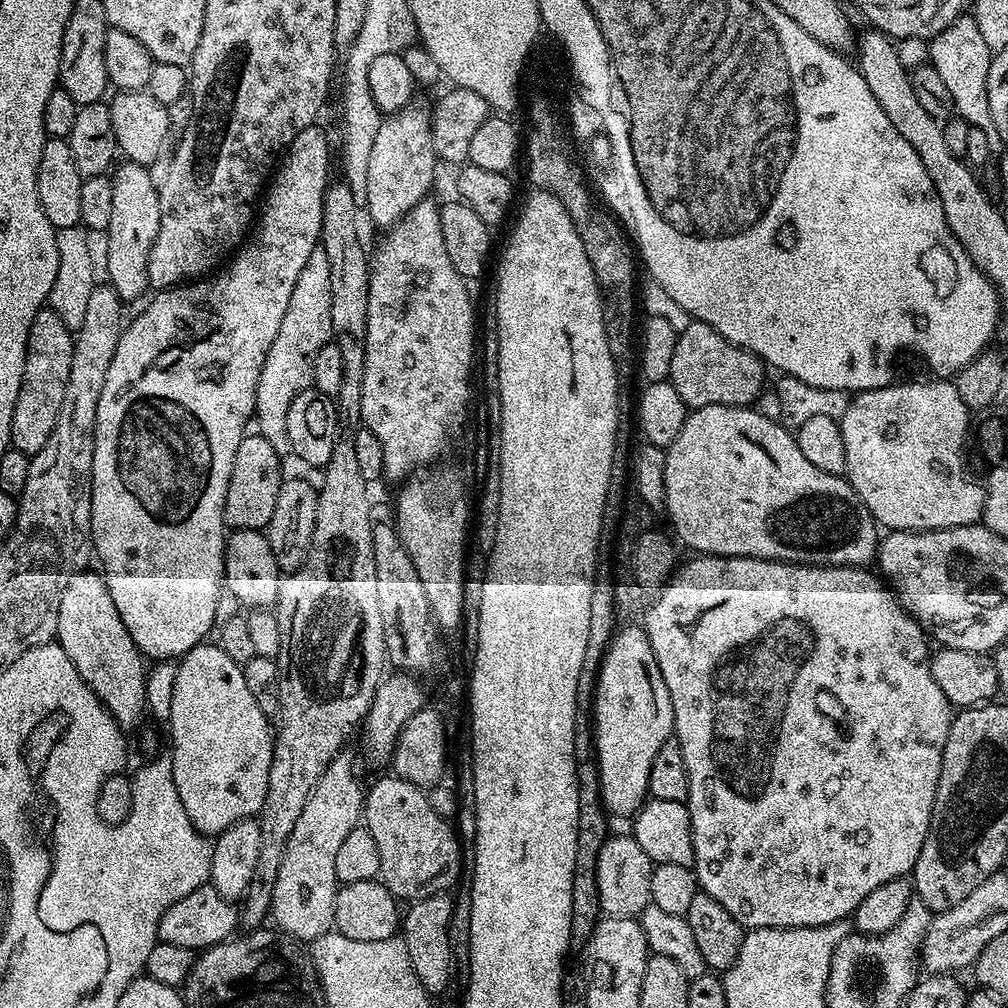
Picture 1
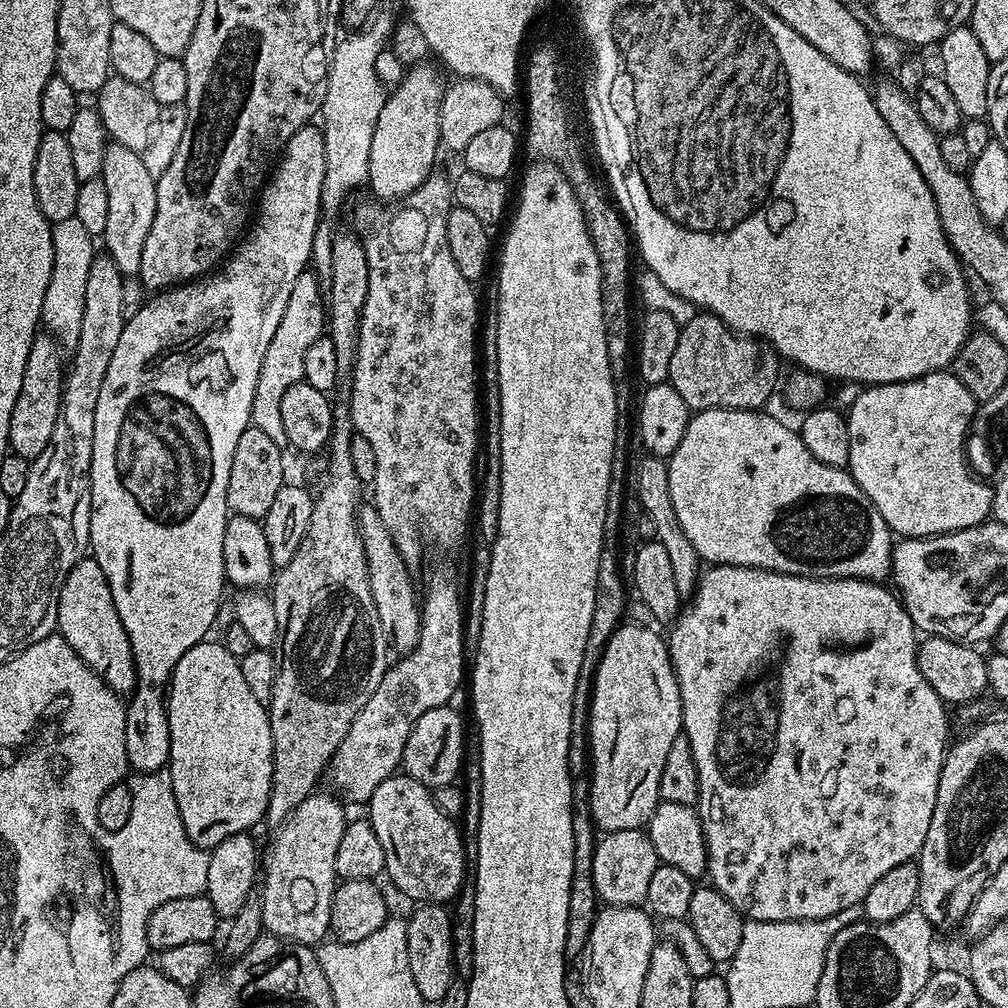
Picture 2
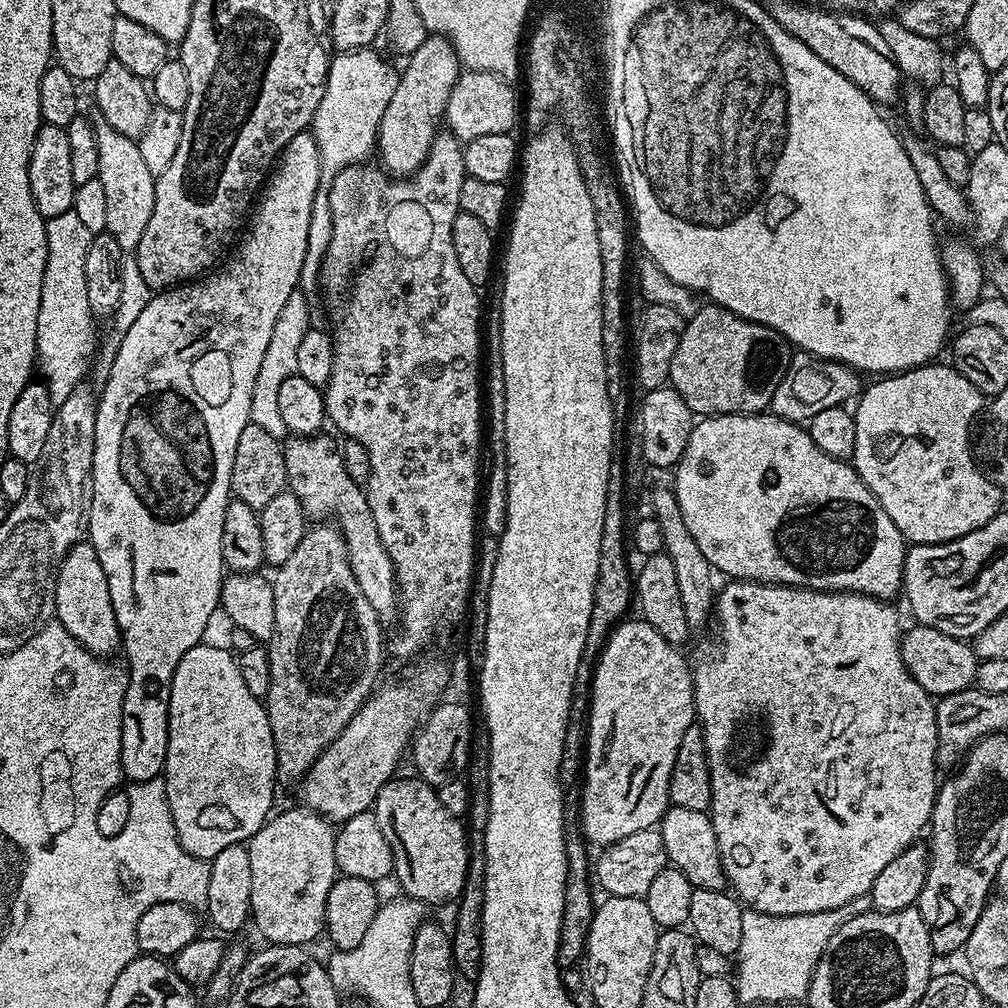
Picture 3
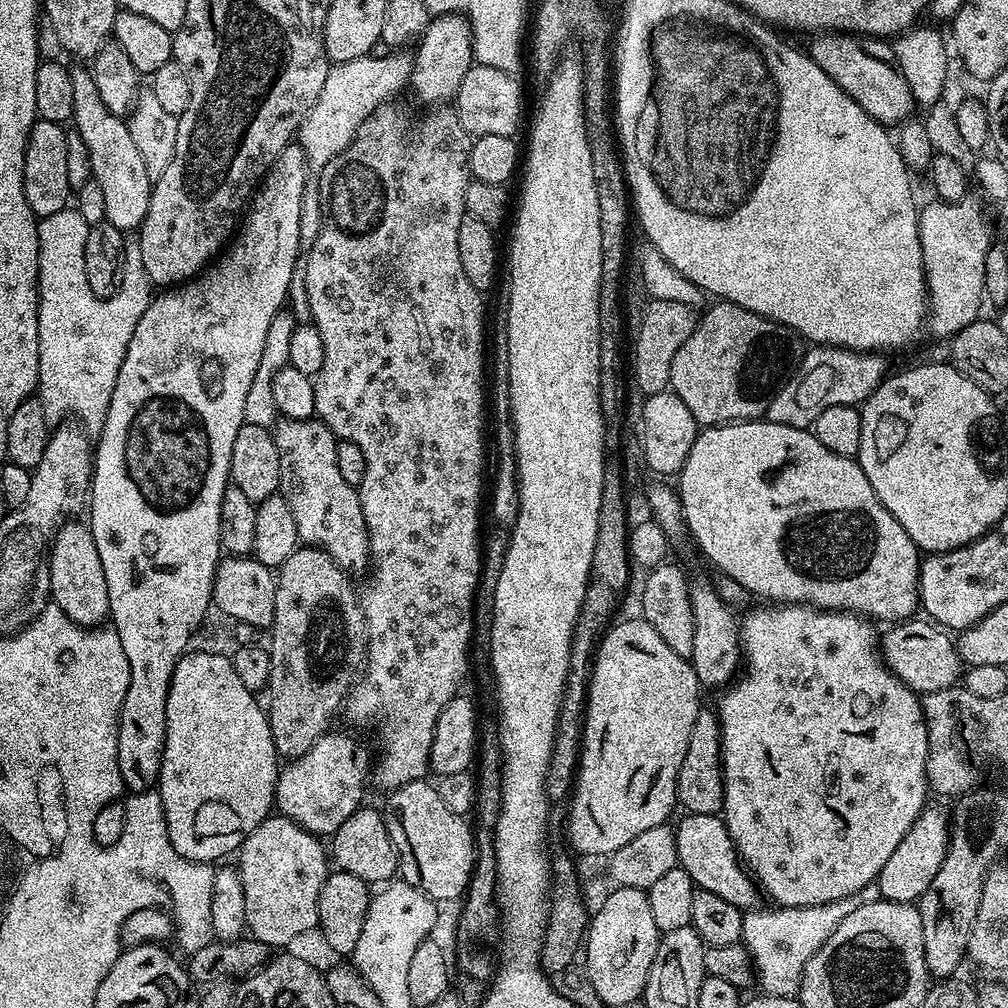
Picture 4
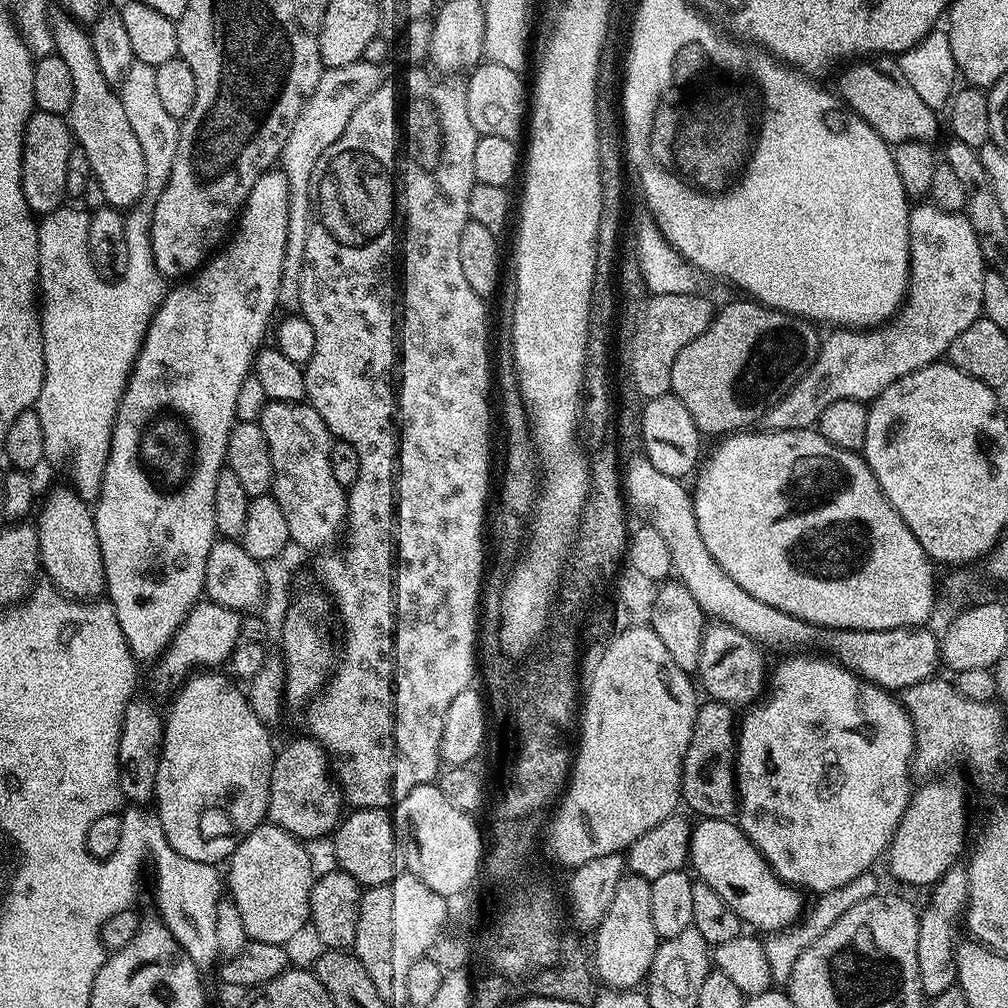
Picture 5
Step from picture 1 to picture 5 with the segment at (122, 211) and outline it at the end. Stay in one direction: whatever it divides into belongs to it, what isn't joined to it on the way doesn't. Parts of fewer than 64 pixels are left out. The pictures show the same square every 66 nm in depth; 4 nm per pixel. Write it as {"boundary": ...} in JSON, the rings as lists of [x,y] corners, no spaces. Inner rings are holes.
{"boundary":[[[63,18],[51,25],[55,55],[66,62],[70,69],[70,79],[74,82],[74,102],[66,119],[71,128],[75,143],[86,154],[93,177],[102,186],[104,204],[110,208],[131,210],[146,196],[146,158],[138,138],[122,110],[120,93],[109,83],[106,74],[94,58],[91,35],[85,25]]]}

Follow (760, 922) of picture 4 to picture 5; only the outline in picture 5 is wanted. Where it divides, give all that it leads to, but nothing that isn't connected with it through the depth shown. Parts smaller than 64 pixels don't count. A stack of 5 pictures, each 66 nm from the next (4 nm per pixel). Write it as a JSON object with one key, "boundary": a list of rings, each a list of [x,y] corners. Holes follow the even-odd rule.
{"boundary":[[[872,870],[863,872],[858,874],[858,878],[850,878],[846,886],[838,886],[838,890],[819,893],[813,899],[816,901],[813,904],[811,901],[810,907],[801,915],[795,926],[784,927],[780,931],[773,931],[763,937],[766,959],[770,962],[770,974],[777,985],[787,985],[790,974],[794,970],[794,962],[798,962],[798,954],[802,954],[802,950],[806,950],[806,946],[813,944],[823,932],[830,930],[830,926],[834,926],[834,922],[838,922],[838,918],[842,918],[842,914],[846,914],[850,906],[858,906],[858,902],[881,891],[874,873],[875,871]]]}

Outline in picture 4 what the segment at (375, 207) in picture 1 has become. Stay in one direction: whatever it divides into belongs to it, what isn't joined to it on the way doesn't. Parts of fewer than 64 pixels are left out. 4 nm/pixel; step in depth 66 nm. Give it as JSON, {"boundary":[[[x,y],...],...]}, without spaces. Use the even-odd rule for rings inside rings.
{"boundary":[[[459,14],[433,15],[415,48],[416,52],[414,51],[412,56],[410,92],[413,92],[422,103],[428,104],[424,106],[436,106],[441,102],[451,101],[458,86],[462,86],[462,78],[466,78],[466,70],[474,63],[472,27]]]}

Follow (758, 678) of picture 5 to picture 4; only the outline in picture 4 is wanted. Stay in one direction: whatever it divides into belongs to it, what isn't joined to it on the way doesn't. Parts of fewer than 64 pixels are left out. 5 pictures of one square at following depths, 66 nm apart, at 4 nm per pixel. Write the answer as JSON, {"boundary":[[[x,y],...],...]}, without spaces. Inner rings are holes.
{"boundary":[[[692,582],[689,583],[688,593],[690,610],[694,610],[694,650],[690,657],[692,669],[705,689],[723,689],[742,668],[738,620],[732,617],[733,609],[711,587]]]}

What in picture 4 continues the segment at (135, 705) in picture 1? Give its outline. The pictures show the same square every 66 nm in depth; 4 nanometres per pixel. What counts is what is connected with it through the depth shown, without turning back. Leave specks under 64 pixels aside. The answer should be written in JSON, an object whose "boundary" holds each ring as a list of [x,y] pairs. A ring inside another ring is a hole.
{"boundary":[[[65,522],[56,530],[52,551],[48,553],[50,566],[51,603],[82,628],[100,626],[109,619],[110,598],[106,590],[106,574],[102,574],[102,558],[94,546],[92,529],[87,523]]]}

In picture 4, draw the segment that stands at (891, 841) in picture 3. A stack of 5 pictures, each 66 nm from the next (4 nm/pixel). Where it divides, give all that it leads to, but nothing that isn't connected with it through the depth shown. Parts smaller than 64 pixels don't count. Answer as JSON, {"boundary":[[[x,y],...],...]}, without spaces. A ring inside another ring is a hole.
{"boundary":[[[780,602],[780,603],[777,603],[777,604],[776,604],[776,605],[775,605],[775,606],[760,606],[760,607],[764,607],[764,608],[756,608],[756,609],[754,609],[754,610],[753,610],[753,612],[752,612],[752,613],[750,613],[750,614],[749,614],[749,616],[748,616],[748,617],[746,617],[746,618],[745,618],[745,620],[742,620],[742,623],[741,623],[741,624],[740,624],[740,625],[739,625],[739,630],[740,630],[740,647],[741,647],[741,649],[742,649],[742,660],[743,660],[743,664],[742,664],[742,671],[741,671],[741,672],[740,672],[740,673],[739,673],[739,675],[737,675],[737,676],[736,676],[736,677],[735,677],[735,679],[733,679],[733,680],[732,680],[732,681],[731,681],[731,683],[729,683],[729,684],[728,684],[728,685],[727,685],[727,687],[725,687],[725,688],[724,688],[724,689],[723,689],[723,691],[721,691],[721,692],[720,692],[720,693],[719,693],[719,696],[720,696],[720,695],[721,695],[721,696],[720,696],[720,701],[718,701],[718,702],[717,702],[717,704],[716,704],[716,705],[714,705],[714,711],[715,711],[715,713],[716,713],[716,718],[717,718],[717,720],[719,720],[719,721],[720,721],[720,766],[721,766],[721,769],[722,769],[722,775],[723,775],[723,778],[724,778],[724,807],[723,807],[723,809],[722,809],[722,819],[723,819],[723,821],[724,821],[724,825],[725,825],[725,826],[726,826],[726,830],[727,830],[727,831],[728,831],[728,837],[729,837],[729,838],[731,838],[731,839],[732,839],[732,844],[733,844],[733,845],[734,845],[734,846],[735,846],[735,848],[736,848],[736,855],[737,855],[737,856],[739,856],[739,857],[740,857],[740,859],[741,859],[741,861],[743,861],[743,863],[744,863],[744,864],[745,864],[745,865],[746,865],[746,867],[747,867],[747,869],[748,869],[748,871],[749,871],[749,873],[751,873],[751,875],[752,875],[752,876],[753,876],[753,877],[754,877],[754,879],[755,879],[755,881],[756,881],[756,883],[757,883],[757,885],[758,885],[758,887],[759,887],[759,889],[760,889],[760,891],[761,891],[761,893],[763,893],[763,895],[764,895],[764,896],[765,896],[765,897],[767,897],[767,899],[768,899],[768,896],[769,896],[769,898],[770,898],[770,899],[772,899],[772,900],[773,900],[773,901],[772,901],[772,902],[771,902],[771,903],[772,903],[772,904],[773,904],[773,905],[776,905],[776,906],[779,906],[779,907],[781,907],[781,908],[797,908],[797,907],[798,907],[798,906],[818,906],[818,905],[819,905],[819,904],[822,904],[822,903],[824,903],[824,902],[834,902],[834,901],[835,901],[835,900],[837,900],[837,899],[838,899],[838,898],[846,898],[846,897],[847,897],[847,896],[849,896],[849,895],[850,895],[850,894],[854,894],[854,893],[855,893],[855,892],[857,892],[857,891],[858,891],[858,890],[862,890],[862,889],[863,889],[863,888],[864,888],[864,887],[865,887],[865,886],[866,886],[866,885],[868,885],[868,884],[871,884],[871,883],[873,883],[873,881],[875,881],[875,880],[876,880],[876,879],[877,879],[877,877],[879,877],[879,874],[880,874],[880,871],[881,871],[881,870],[882,870],[882,866],[886,866],[886,862],[887,862],[887,860],[889,860],[889,859],[890,859],[890,854],[894,854],[894,849],[896,849],[896,848],[897,848],[897,846],[898,846],[898,842],[902,842],[902,838],[906,838],[906,830],[910,830],[910,826],[914,826],[914,822],[915,822],[915,821],[916,821],[916,819],[917,819],[917,818],[918,818],[918,817],[919,817],[919,816],[920,816],[920,811],[922,811],[922,809],[924,809],[924,808],[925,808],[925,806],[926,806],[926,801],[927,801],[927,800],[924,800],[924,799],[926,799],[926,798],[927,798],[927,796],[930,796],[930,789],[929,789],[929,787],[928,787],[928,779],[927,779],[927,778],[926,778],[926,754],[927,754],[927,753],[928,753],[928,731],[927,731],[927,730],[926,730],[926,718],[925,718],[925,717],[924,717],[924,705],[923,705],[923,703],[922,703],[922,700],[921,700],[921,697],[920,697],[920,696],[919,696],[919,695],[917,695],[917,693],[914,693],[914,692],[911,692],[911,690],[910,690],[910,689],[908,689],[908,688],[907,688],[907,687],[906,687],[906,685],[905,685],[905,684],[903,684],[903,683],[902,683],[902,682],[901,682],[901,681],[900,681],[900,680],[899,680],[899,678],[897,678],[897,676],[895,676],[895,674],[893,674],[893,672],[892,672],[892,671],[891,671],[891,670],[890,670],[890,669],[889,669],[889,668],[887,668],[887,667],[886,667],[886,665],[885,665],[885,664],[884,664],[884,658],[883,658],[883,656],[881,656],[881,655],[880,655],[880,645],[879,645],[879,643],[878,643],[878,632],[877,632],[877,636],[876,636],[876,632],[875,632],[875,630],[874,630],[874,629],[872,629],[872,627],[874,627],[874,624],[873,624],[873,621],[872,621],[872,620],[871,620],[871,619],[868,619],[868,618],[865,618],[865,617],[862,617],[862,616],[859,616],[859,615],[857,615],[857,614],[856,614],[856,613],[855,613],[855,612],[843,612],[843,611],[833,611],[833,610],[817,610],[817,609],[815,609],[815,608],[810,608],[810,607],[808,607],[808,605],[806,605],[806,604],[784,604],[784,603],[781,603],[781,602]]]}

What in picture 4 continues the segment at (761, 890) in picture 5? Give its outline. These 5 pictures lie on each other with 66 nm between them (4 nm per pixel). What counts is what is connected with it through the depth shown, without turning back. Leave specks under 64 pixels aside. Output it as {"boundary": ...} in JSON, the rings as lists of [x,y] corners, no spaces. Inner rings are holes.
{"boundary":[[[684,814],[681,815],[680,825],[675,825],[676,859],[679,867],[690,874],[692,883],[702,890],[710,890],[710,894],[718,894],[718,898],[726,898],[736,908],[752,910],[762,900],[762,893],[747,867],[736,855],[736,848],[723,819],[719,815]]]}

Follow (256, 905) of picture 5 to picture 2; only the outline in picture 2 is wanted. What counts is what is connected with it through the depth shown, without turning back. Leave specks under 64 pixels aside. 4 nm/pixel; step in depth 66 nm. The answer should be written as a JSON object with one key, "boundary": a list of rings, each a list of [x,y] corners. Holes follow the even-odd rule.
{"boundary":[[[323,790],[308,796],[306,802],[275,829],[276,837],[268,848],[268,857],[265,860],[263,857],[262,918],[265,929],[281,940],[316,946],[329,935],[330,906],[338,883],[334,858],[346,823],[345,805],[332,796],[327,796]]]}

